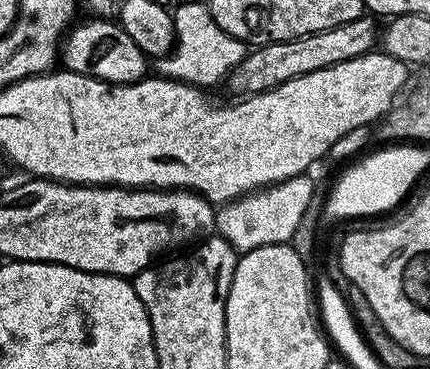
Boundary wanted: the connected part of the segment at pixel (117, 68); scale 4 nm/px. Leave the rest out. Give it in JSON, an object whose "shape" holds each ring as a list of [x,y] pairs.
{"shape":[[[91,17],[88,23],[76,22],[68,30],[61,43],[61,63],[68,71],[106,83],[135,83],[148,74],[149,59],[118,22],[107,17]]]}

